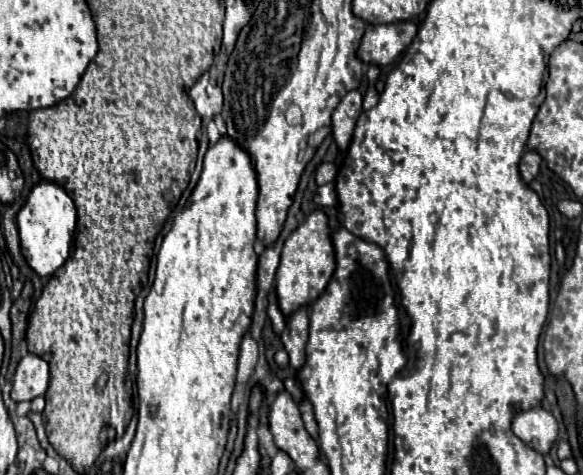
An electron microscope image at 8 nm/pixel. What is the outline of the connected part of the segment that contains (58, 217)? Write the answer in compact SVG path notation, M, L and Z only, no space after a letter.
M41 181L31 189L25 205L17 213L17 227L21 239L21 255L37 275L51 277L69 259L75 225L77 209L71 197L57 183Z

